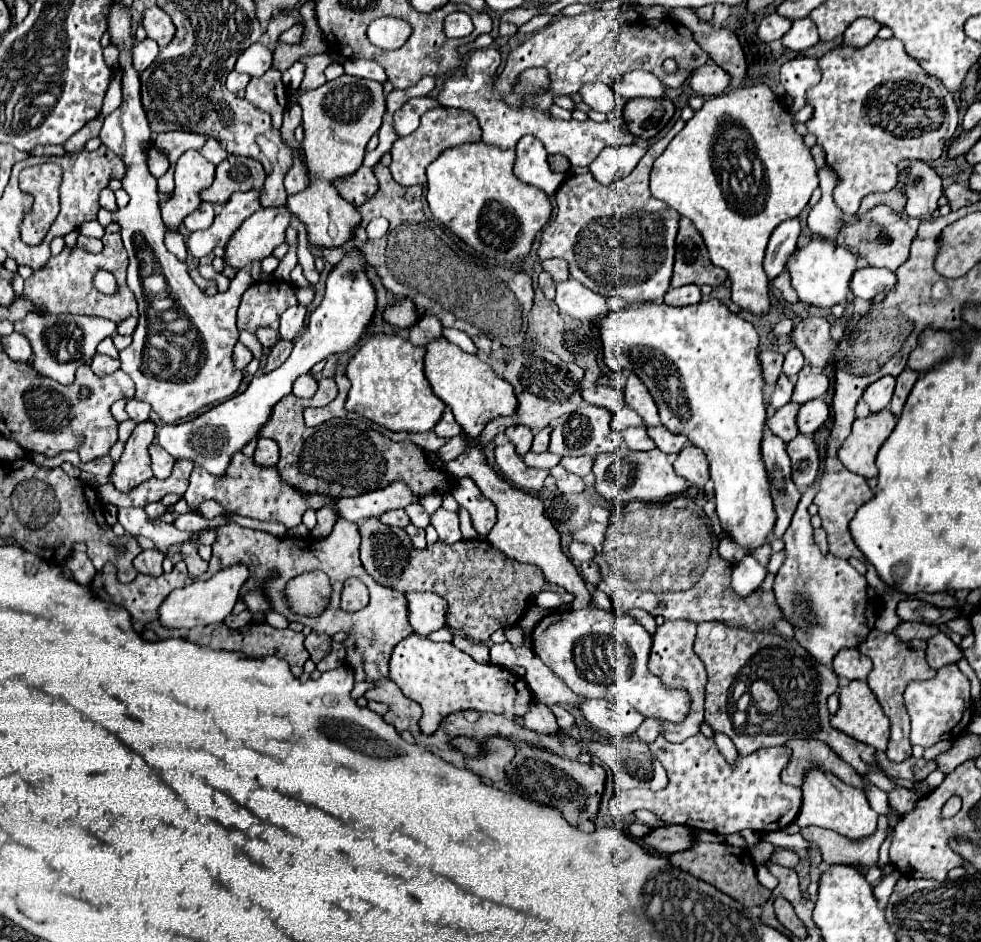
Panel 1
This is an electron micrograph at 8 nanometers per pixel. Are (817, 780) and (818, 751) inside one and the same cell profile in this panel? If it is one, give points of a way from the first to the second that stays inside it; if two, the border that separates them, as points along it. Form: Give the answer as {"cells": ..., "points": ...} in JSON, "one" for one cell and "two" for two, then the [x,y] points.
{"cells":"two","points":[[802,788],[807,771],[825,770],[834,773],[843,783],[858,787],[866,792]]}

